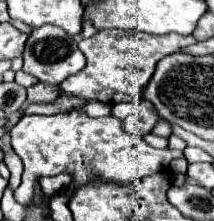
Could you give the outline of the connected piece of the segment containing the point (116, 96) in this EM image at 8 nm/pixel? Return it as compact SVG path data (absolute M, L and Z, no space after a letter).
M100 30L96 36L82 38L78 42L80 52L86 56L86 66L78 74L66 78L66 82L62 82L60 88L66 94L86 100L100 100L104 104L138 102L142 98L144 86L154 74L156 62L194 42L196 40L192 36L180 36L180 34L156 36L134 30Z

